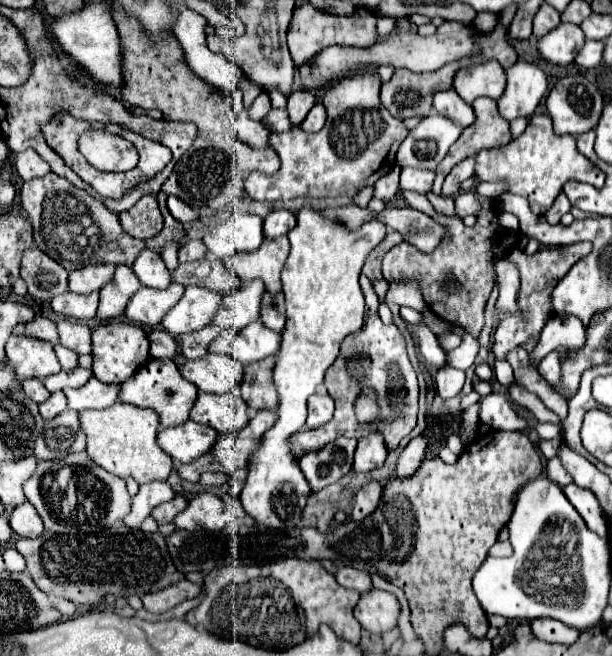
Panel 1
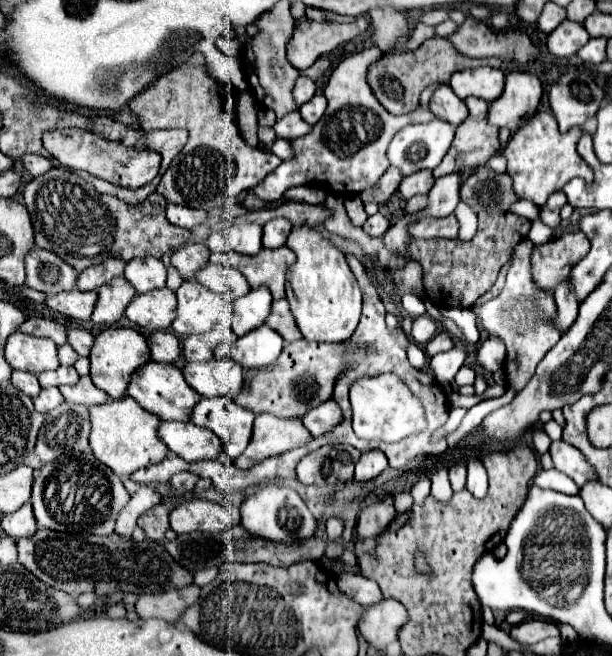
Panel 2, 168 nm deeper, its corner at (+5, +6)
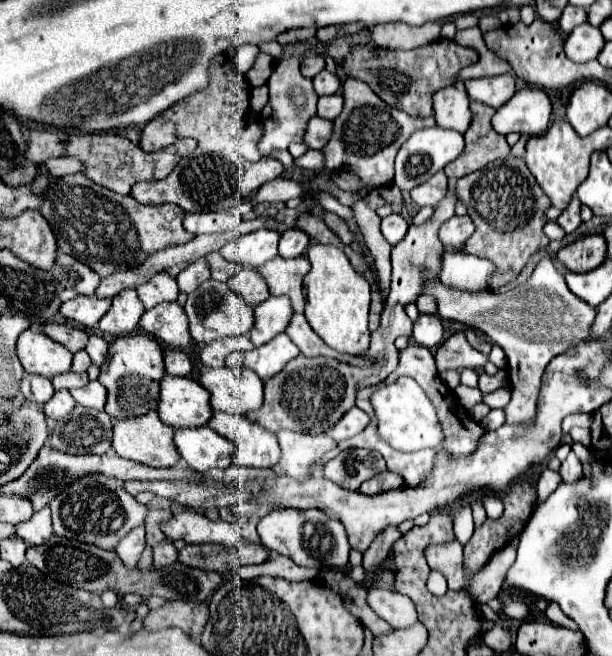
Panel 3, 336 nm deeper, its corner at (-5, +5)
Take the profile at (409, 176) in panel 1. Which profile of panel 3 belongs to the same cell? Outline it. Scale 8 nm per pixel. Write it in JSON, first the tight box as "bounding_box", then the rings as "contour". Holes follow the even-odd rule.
{"bounding_box":[411,171,447,207],"contour":[[[439,171],[439,175],[433,175],[431,179],[427,179],[427,183],[421,183],[419,187],[411,189],[411,199],[423,207],[423,205],[429,205],[429,207],[435,207],[447,193],[447,177],[443,171]]]}

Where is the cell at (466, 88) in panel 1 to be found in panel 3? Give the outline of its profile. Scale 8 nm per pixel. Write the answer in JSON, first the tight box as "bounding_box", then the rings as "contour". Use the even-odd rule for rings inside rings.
{"bounding_box":[465,75,517,109],"contour":[[[495,75],[495,77],[479,77],[479,79],[469,79],[465,81],[467,93],[471,99],[481,101],[493,109],[499,109],[505,105],[513,93],[517,91],[513,75]]]}

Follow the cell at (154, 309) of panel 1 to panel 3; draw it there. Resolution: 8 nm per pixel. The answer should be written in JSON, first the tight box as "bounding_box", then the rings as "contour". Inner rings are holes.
{"bounding_box":[139,303,191,347],"contour":[[[159,303],[157,307],[145,309],[145,313],[141,315],[139,325],[159,337],[161,341],[175,345],[175,347],[185,347],[191,339],[189,329],[187,329],[187,315],[185,309],[177,303]]]}

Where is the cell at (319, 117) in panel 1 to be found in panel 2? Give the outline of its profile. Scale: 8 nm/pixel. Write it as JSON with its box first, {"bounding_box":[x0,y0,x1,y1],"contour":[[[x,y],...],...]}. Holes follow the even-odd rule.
{"bounding_box":[299,94,327,126],"contour":[[[317,94],[317,96],[313,96],[309,102],[305,102],[305,104],[299,108],[299,112],[301,112],[303,120],[313,126],[313,124],[317,124],[317,120],[323,116],[325,108],[327,108],[325,96],[323,96],[323,94]]]}

